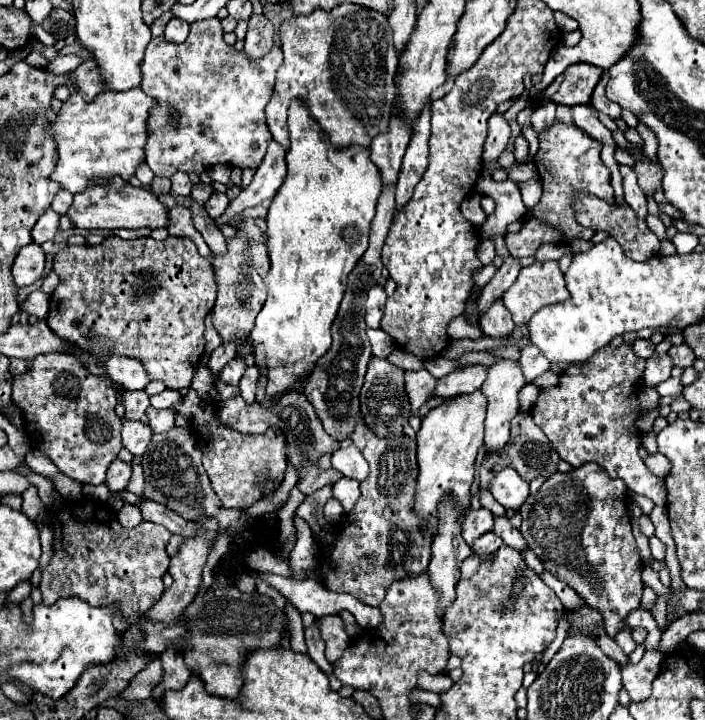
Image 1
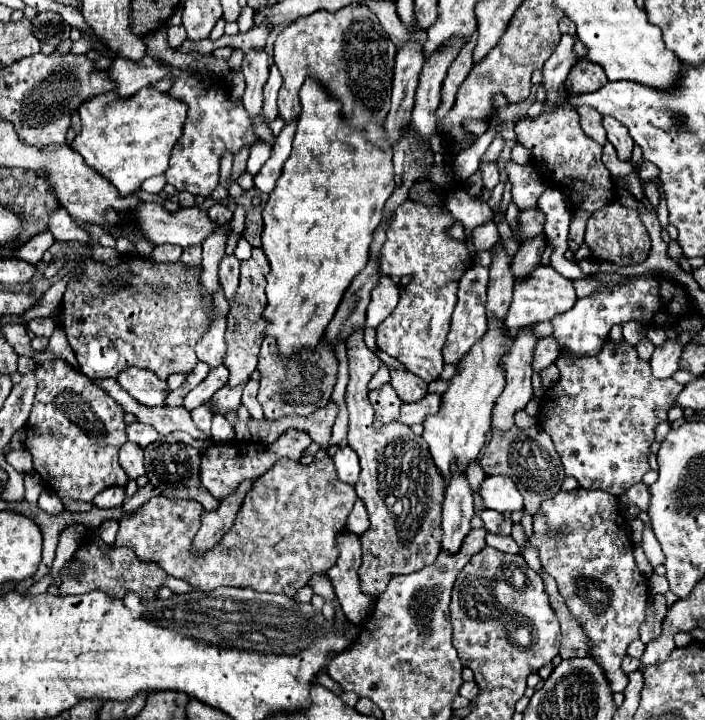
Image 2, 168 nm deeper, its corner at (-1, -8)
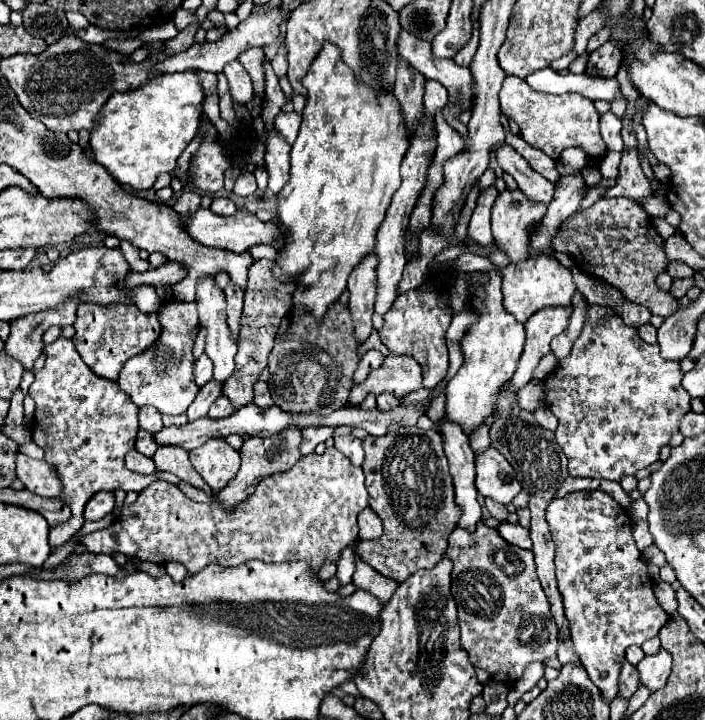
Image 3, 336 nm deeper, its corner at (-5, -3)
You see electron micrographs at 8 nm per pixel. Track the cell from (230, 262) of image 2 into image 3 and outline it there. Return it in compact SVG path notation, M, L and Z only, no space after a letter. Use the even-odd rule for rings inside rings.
M227 284L223 290L227 300L227 324L231 330L233 340L239 340L239 328L241 328L241 310L243 310L243 290L235 284Z

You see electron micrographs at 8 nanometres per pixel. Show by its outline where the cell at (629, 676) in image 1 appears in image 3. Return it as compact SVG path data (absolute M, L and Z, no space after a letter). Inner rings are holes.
M581 490L557 498L547 508L547 524L557 544L555 566L557 584L565 604L565 616L569 620L571 640L575 652L585 666L593 684L601 690L607 704L617 696L617 676L625 662L625 650L631 644L643 644L647 638L659 634L661 626L669 620L669 614L657 604L653 596L653 580L647 574L647 564L641 560L641 552L635 546L631 534L631 518L623 506L619 506L611 494L603 490Z

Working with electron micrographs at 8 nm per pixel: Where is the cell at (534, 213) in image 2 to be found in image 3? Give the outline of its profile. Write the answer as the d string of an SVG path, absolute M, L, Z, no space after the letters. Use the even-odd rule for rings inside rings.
M521 190L499 192L491 208L493 238L497 240L499 248L507 252L511 262L527 260L529 226L539 222L545 212L545 204L529 200Z

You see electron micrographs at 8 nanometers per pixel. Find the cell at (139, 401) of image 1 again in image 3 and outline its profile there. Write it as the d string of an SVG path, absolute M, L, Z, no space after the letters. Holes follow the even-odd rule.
M139 430L139 434L137 434L137 442L135 442L135 450L151 458L151 456L155 454L155 450L157 450L157 444L153 444L153 438L151 438L149 432Z

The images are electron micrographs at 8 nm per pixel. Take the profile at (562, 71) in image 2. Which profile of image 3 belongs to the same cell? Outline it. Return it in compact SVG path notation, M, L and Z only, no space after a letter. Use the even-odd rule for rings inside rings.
M599 4L591 14L587 14L585 18L579 20L579 26L577 26L577 32L575 32L575 46L573 46L573 52L583 54L585 48L587 48L589 36L595 34L601 26L605 26L605 20L601 20L601 4Z

